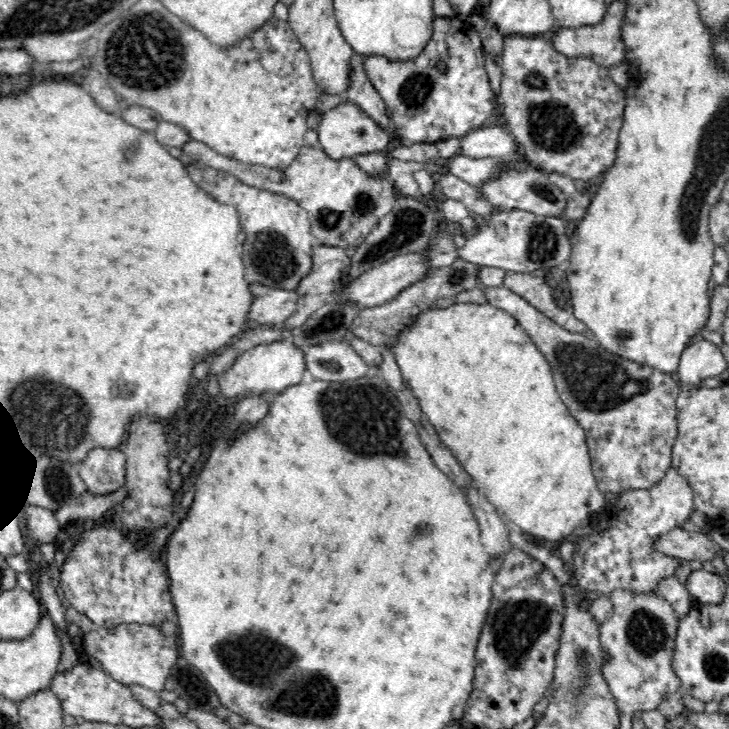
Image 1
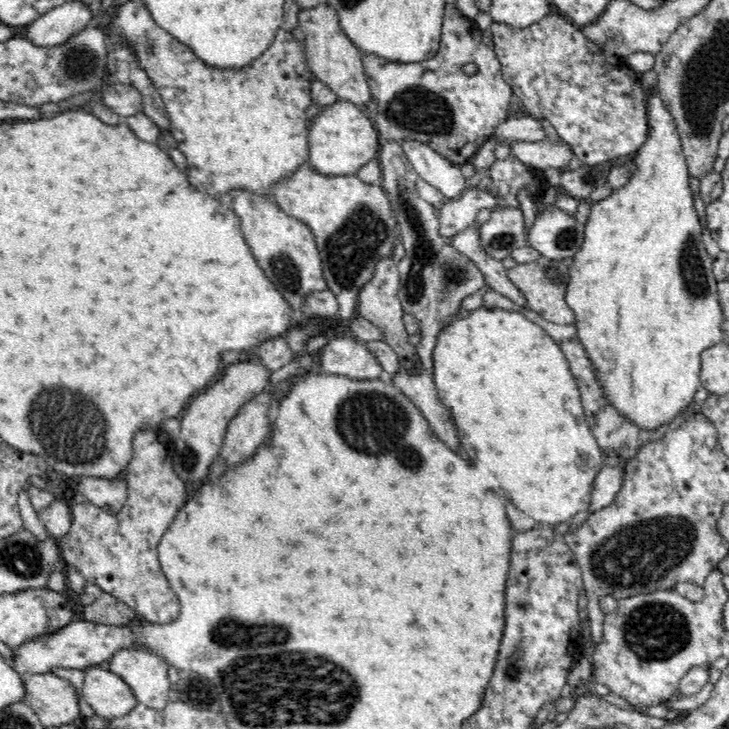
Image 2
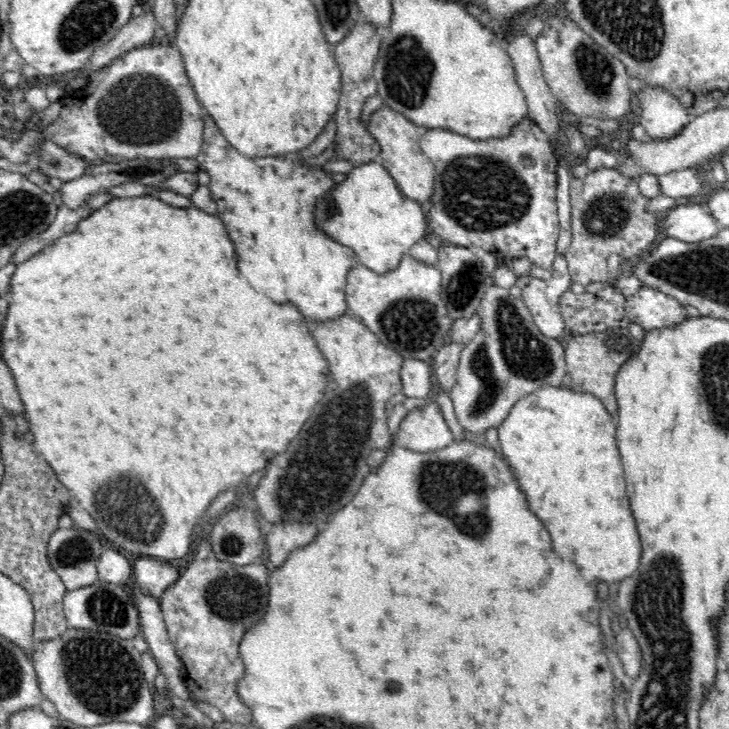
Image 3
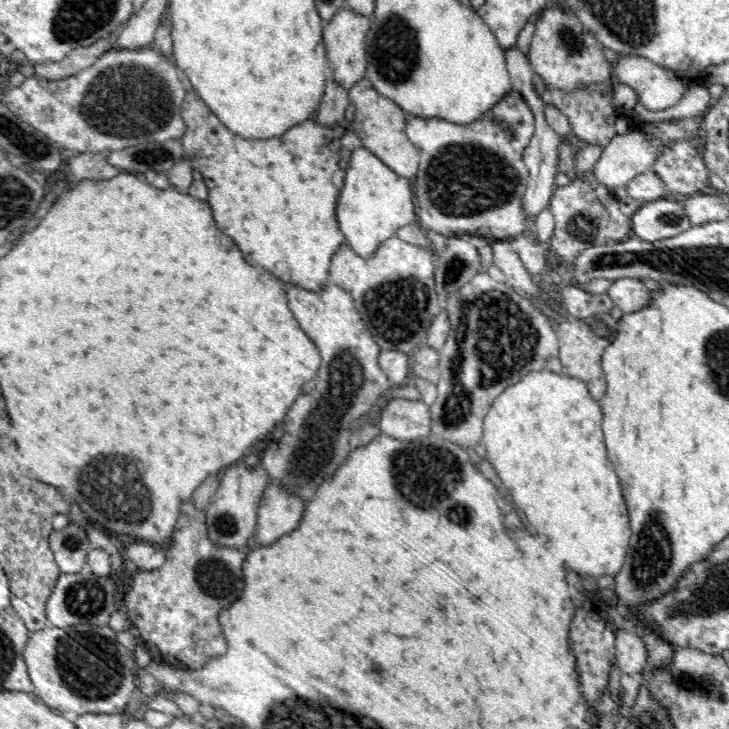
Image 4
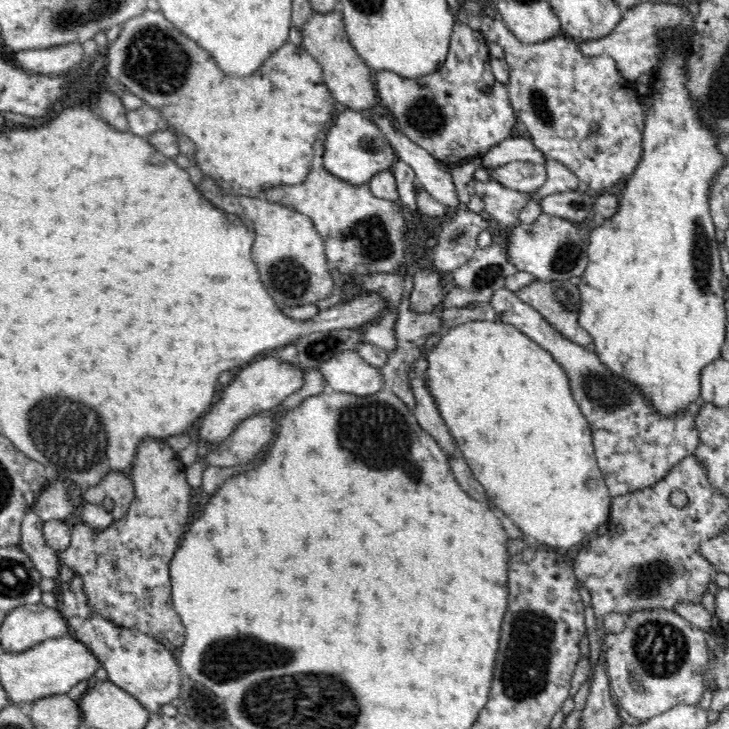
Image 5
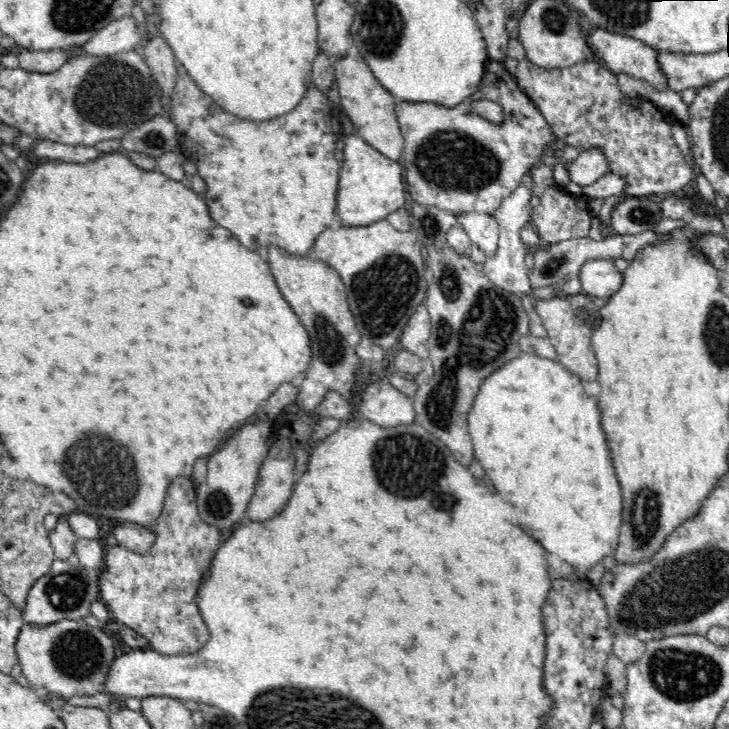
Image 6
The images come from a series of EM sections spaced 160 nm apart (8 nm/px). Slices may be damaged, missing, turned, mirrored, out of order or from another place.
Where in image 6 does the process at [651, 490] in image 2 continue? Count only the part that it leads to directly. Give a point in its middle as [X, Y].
[717, 569]

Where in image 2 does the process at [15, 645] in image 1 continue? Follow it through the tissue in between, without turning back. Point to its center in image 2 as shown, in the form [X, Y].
[353, 544]

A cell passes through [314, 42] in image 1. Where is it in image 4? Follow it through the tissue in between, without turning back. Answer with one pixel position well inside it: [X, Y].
[382, 125]

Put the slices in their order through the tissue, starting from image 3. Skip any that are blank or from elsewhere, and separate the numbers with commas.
3, 4, 6, 2, 5, 1

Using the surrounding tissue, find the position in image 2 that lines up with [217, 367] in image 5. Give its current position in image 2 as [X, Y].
[198, 339]

